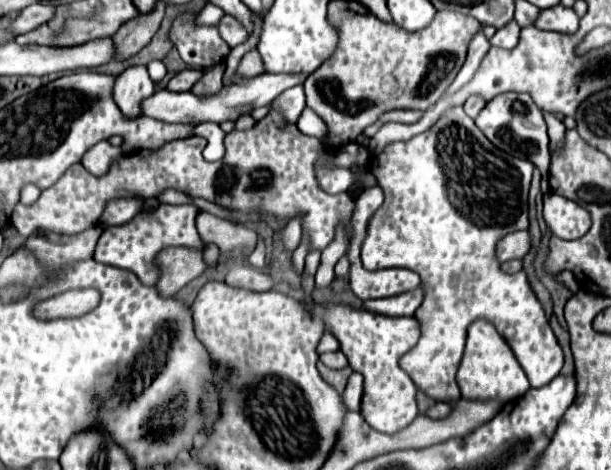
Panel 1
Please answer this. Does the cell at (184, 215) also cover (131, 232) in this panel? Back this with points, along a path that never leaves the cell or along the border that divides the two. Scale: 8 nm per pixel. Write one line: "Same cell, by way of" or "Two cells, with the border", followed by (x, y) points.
Same cell, by way of (155, 214)

